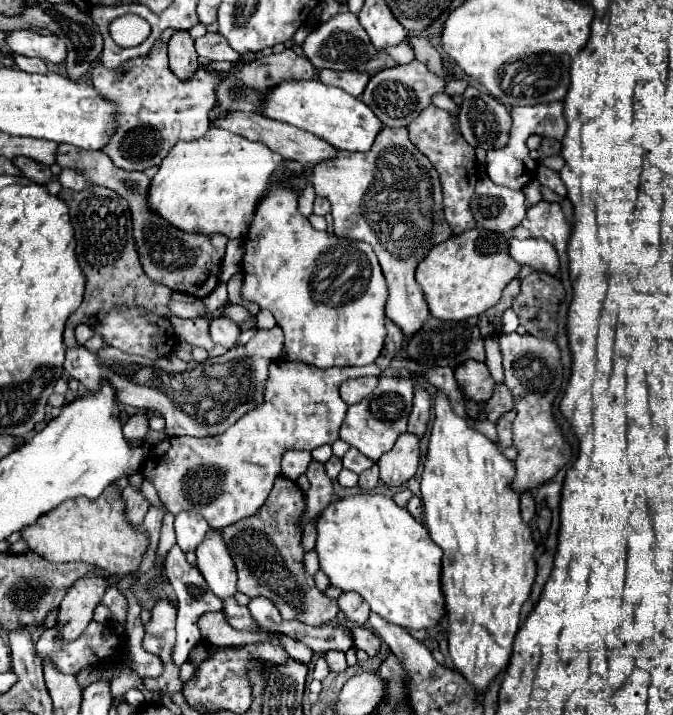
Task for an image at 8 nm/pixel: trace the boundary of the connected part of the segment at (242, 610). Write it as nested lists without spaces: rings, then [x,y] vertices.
[[[227,598],[225,600],[223,614],[225,614],[227,622],[231,624],[231,628],[235,628],[235,630],[259,630],[259,624],[251,616],[249,608],[247,606],[239,606],[235,598]]]

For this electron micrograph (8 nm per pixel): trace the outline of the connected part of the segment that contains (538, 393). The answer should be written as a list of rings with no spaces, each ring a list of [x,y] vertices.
[[[503,334],[499,338],[503,368],[505,368],[505,384],[513,392],[517,418],[513,422],[513,438],[519,456],[515,460],[517,476],[513,488],[517,492],[537,490],[541,484],[549,482],[569,460],[571,446],[565,440],[559,424],[553,416],[553,400],[559,390],[565,386],[565,368],[561,364],[561,350],[555,340],[535,338],[529,334]]]

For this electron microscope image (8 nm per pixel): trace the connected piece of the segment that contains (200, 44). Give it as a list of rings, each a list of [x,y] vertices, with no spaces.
[[[207,32],[205,36],[195,40],[195,50],[203,60],[239,60],[241,56],[215,32]]]

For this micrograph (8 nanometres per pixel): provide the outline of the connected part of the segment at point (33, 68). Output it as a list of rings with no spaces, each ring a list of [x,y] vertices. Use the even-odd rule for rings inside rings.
[[[11,54],[11,56],[15,60],[15,64],[17,64],[17,68],[23,70],[23,72],[37,72],[37,74],[47,72],[47,64],[43,60],[39,60],[39,58],[25,58],[25,56],[19,56],[19,54],[17,56]]]

